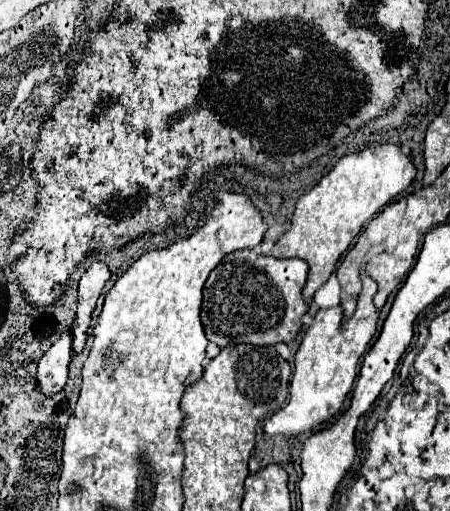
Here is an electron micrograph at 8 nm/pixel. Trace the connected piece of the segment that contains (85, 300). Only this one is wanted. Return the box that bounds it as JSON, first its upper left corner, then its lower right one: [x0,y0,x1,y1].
[73,260,111,354]

